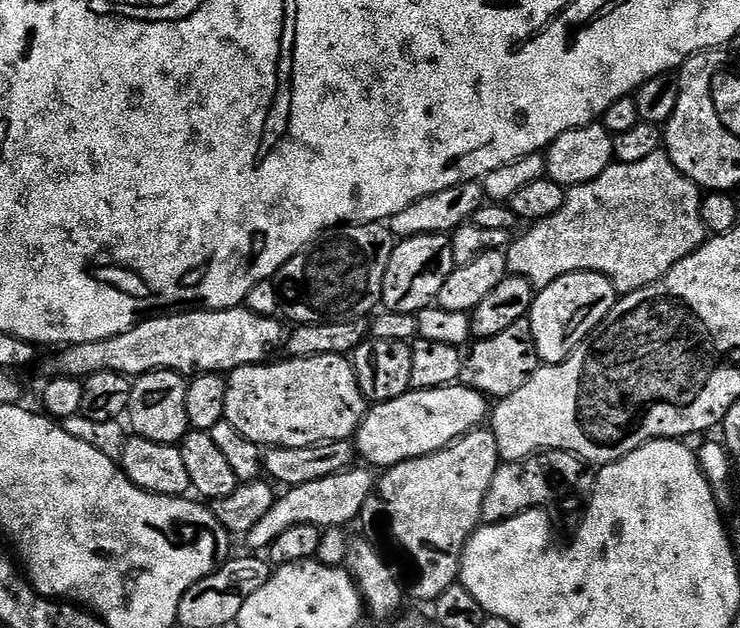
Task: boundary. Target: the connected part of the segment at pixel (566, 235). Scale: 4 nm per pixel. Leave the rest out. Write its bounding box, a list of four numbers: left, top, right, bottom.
[506,150,706,293]

